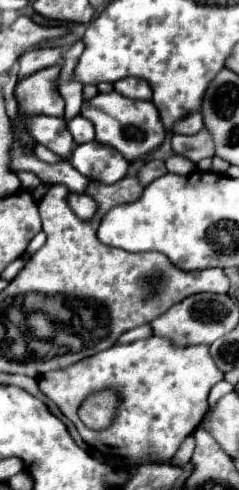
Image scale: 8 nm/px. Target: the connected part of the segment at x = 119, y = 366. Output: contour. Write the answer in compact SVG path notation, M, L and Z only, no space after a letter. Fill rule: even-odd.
M151 336L147 340L137 340L133 344L115 344L109 350L103 350L95 356L83 358L81 362L75 362L69 368L45 372L37 378L39 390L51 398L61 412L77 426L81 438L88 446L111 455L123 456L129 460L171 460L179 448L179 444L201 424L205 412L209 410L209 390L223 380L223 372L215 366L209 346L189 346L189 348L177 348L165 338ZM109 390L117 394L119 408L109 428L105 430L91 430L87 428L79 418L79 408L85 402L87 396Z

